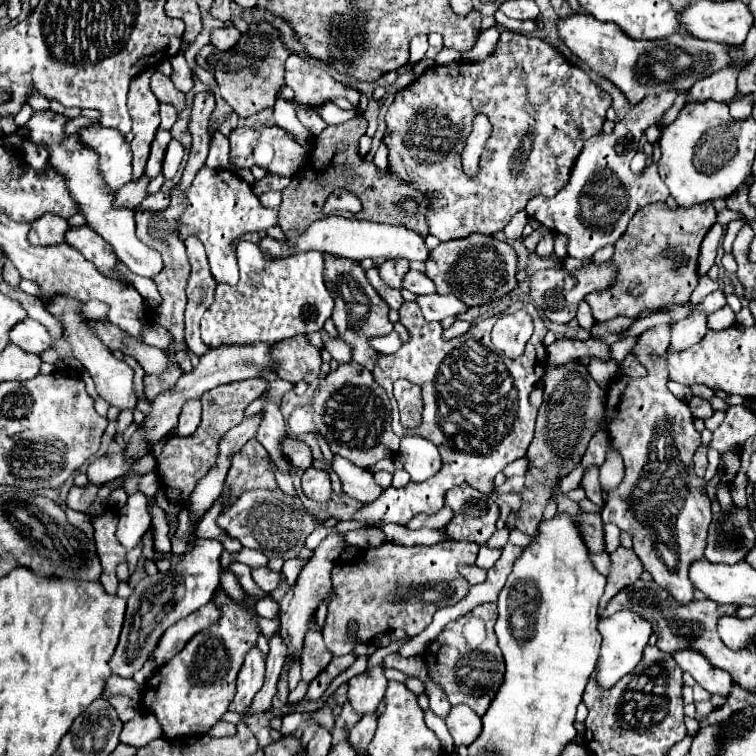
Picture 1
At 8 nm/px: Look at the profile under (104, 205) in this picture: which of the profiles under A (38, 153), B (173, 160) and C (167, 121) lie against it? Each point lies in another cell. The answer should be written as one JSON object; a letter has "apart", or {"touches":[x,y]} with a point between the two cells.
{"A":{"touches":[41,146]},"B":"apart","C":"apart"}

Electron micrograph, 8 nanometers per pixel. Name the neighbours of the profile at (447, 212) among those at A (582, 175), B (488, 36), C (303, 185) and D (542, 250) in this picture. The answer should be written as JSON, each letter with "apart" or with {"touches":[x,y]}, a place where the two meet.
{"A":{"touches":[569,176]},"B":{"touches":[487,56]},"C":{"touches":[420,192]},"D":"apart"}

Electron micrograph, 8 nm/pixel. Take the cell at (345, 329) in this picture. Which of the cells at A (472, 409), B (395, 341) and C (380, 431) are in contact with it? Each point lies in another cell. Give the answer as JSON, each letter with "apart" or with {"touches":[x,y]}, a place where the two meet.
{"A":{"touches":[375,362]},"B":{"touches":[377,336]},"C":{"touches":[362,365]}}

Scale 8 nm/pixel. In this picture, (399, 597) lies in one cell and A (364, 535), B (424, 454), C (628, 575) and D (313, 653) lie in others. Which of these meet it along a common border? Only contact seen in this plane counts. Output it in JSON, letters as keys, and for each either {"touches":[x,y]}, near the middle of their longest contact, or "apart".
{"A":{"touches":[373,547]},"B":"apart","C":"apart","D":{"touches":[324,644]}}

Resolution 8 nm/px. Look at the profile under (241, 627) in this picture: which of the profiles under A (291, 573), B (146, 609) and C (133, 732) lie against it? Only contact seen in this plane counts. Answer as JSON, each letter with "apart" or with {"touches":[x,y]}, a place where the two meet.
{"A":"apart","B":{"touches":[214,593]},"C":{"touches":[155,719]}}

